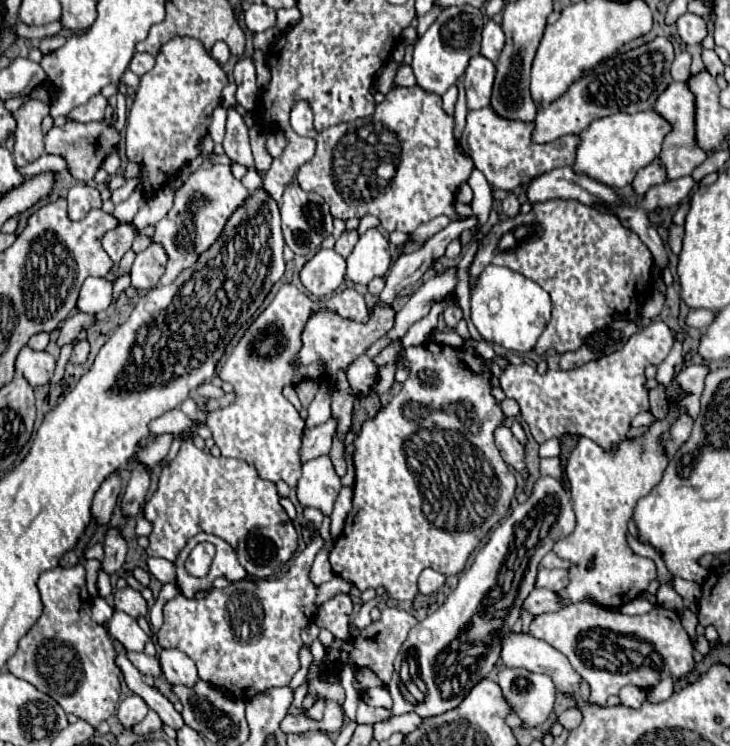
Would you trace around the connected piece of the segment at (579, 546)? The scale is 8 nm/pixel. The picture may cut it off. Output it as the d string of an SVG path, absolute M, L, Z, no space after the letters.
M705 362L685 366L675 376L685 396L673 402L665 420L657 420L655 424L651 424L643 436L625 438L609 450L589 438L579 438L565 468L577 526L569 538L559 540L553 546L553 552L559 558L563 554L569 556L571 562L575 562L575 568L569 570L569 586L559 592L565 598L565 604L587 600L595 606L619 608L629 600L637 598L641 592L645 592L647 584L655 578L655 562L631 550L627 542L627 526L633 518L637 500L649 494L661 482L661 476L667 468L669 456L663 448L663 434L683 412L691 418L697 416L699 398L707 374L709 366Z

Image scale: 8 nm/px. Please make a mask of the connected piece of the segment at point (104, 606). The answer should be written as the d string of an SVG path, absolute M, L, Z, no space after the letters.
M97 597L91 604L91 620L102 625L106 621L110 620L113 614L113 608L103 600L102 597Z

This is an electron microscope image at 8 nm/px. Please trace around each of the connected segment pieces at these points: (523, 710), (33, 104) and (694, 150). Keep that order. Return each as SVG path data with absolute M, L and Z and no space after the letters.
M505 668L499 672L499 686L513 704L513 712L519 714L527 728L543 724L553 712L555 686L545 674L535 674L523 668Z
M29 100L13 114L17 118L13 158L17 166L25 166L45 154L45 136L41 132L41 120L45 114L49 114L49 106L39 100Z
M683 80L683 82L671 82L669 88L657 98L657 104L653 106L655 112L659 112L671 126L673 130L669 132L669 136L665 136L665 142L663 142L663 150L661 150L661 162L665 164L667 168L667 174L669 174L669 180L675 180L675 178L681 178L681 176L689 176L693 172L695 166L699 166L703 160L705 160L705 152L699 148L697 144L697 136L695 136L695 96L689 88L689 82Z

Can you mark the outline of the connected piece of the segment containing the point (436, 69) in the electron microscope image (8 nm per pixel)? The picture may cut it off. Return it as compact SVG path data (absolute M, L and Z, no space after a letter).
M457 6L445 8L437 20L429 26L429 30L419 38L413 48L413 72L417 84L429 94L443 94L455 80L465 72L469 60L479 54L481 44L481 28L485 20L479 8L473 6Z

